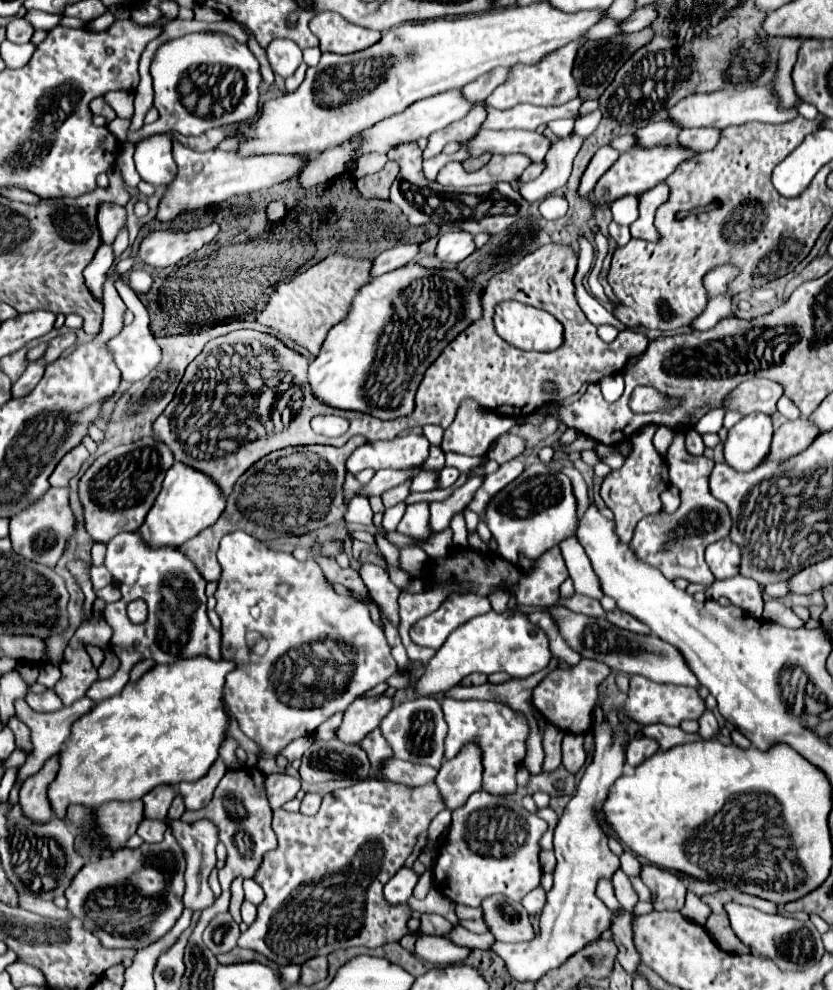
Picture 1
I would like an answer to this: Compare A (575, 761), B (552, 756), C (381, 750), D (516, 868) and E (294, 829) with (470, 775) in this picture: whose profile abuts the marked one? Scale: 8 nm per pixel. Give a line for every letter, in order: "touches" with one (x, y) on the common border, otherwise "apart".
A: apart
B: apart
C: apart
D: touches (467, 799)
E: touches (440, 794)

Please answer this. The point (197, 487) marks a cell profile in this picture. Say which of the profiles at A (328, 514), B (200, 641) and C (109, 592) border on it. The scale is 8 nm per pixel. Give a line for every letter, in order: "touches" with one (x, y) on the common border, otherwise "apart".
A: touches (212, 525)
B: touches (154, 545)
C: apart

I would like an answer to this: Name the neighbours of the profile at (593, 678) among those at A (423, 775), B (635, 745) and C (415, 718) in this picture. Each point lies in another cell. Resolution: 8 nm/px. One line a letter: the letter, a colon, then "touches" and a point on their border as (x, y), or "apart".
A: apart
B: apart
C: apart

